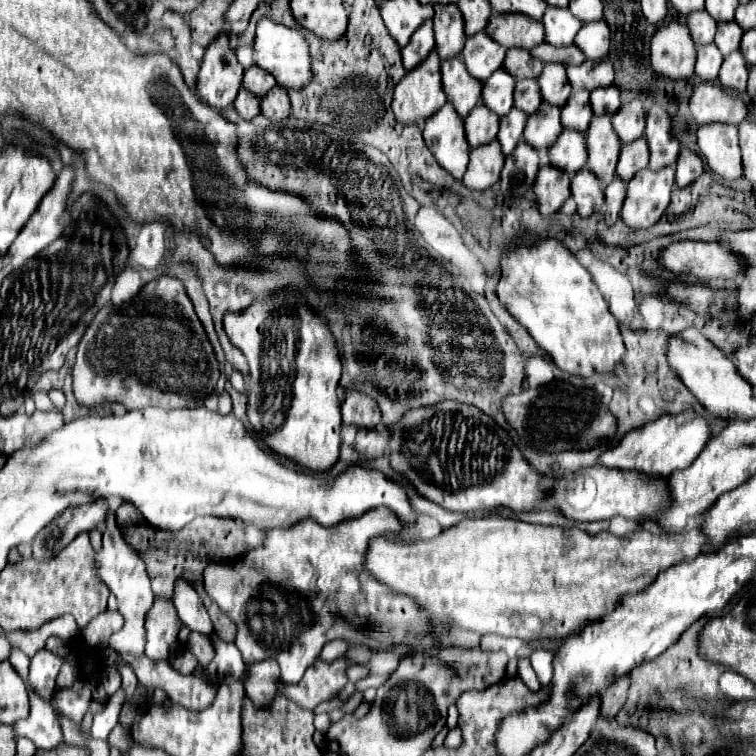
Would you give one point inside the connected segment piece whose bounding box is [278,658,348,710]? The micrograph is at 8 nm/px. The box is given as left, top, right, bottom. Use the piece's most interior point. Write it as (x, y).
(321, 682)

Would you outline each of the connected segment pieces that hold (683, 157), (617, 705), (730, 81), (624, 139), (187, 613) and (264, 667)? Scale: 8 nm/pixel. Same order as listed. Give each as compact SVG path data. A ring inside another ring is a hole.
M680 148L678 160L676 160L676 186L684 188L692 184L702 172L704 172L702 158L688 148Z
M622 678L622 682L614 682L614 686L610 686L610 690L602 694L600 716L612 720L618 714L618 710L624 706L628 698L628 686L630 686L630 678Z
M736 50L734 54L726 56L720 68L720 76L718 76L720 84L724 88L736 90L736 92L746 92L746 80L748 80L748 66L740 54L740 50Z
M616 112L612 116L612 128L618 134L622 144L630 144L644 134L644 114L632 114L632 112Z
M178 580L176 582L172 602L174 602L176 610L178 610L180 620L192 632L200 632L204 636L210 636L212 634L212 622L208 618L208 612L204 608L200 596L196 594L196 590L188 582L184 582L184 580Z
M264 660L258 664L246 664L242 674L242 684L246 690L246 696L256 706L269 706L270 698L276 692L276 680L278 680L278 662L276 660Z

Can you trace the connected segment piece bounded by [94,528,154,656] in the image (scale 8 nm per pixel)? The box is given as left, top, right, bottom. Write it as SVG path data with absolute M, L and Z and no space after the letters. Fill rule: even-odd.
M118 528L118 538L102 538L102 550L94 558L94 568L98 578L108 586L108 590L118 598L118 612L124 616L126 624L120 632L110 636L108 648L116 652L126 652L134 656L144 654L144 618L154 602L154 592L150 588L150 578L146 574L144 562L138 558L134 548L128 544L124 534Z

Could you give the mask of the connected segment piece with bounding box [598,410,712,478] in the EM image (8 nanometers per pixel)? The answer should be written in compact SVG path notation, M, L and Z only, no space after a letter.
M686 410L678 416L666 414L666 416L658 418L658 422L650 422L650 426L642 426L642 430L632 430L616 446L602 452L602 456L598 460L606 468L636 470L640 474L668 478L668 474L674 468L690 466L710 438L712 438L710 426L702 418L694 416L692 410Z

